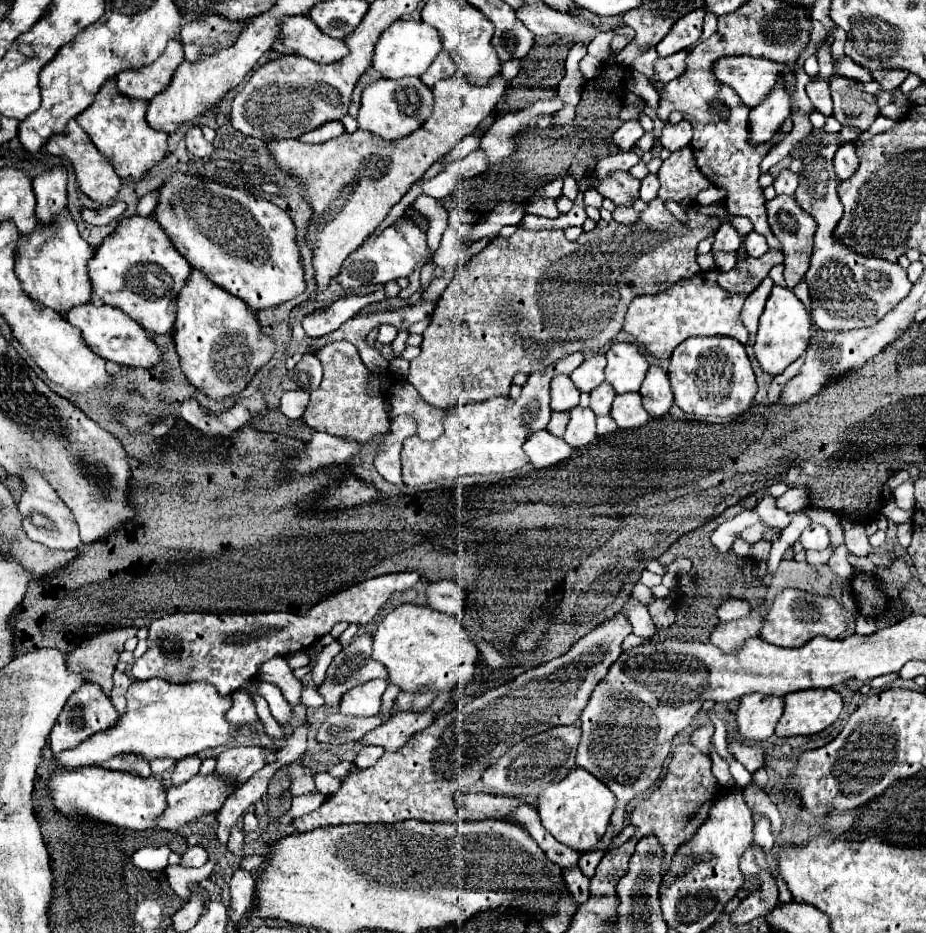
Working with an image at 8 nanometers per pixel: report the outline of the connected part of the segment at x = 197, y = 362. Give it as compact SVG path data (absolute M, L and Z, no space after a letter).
M202 271L190 273L178 299L176 315L176 351L188 381L214 399L240 393L256 371L274 355L276 345L260 331L254 311L238 297L216 287Z

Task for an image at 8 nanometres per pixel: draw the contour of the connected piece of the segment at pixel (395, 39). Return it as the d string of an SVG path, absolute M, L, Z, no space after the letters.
M398 19L388 27L380 41L376 43L374 55L372 55L372 67L388 79L402 79L402 77L420 77L430 63L436 59L440 53L442 43L440 43L440 33L434 27L428 27L422 21L414 19Z

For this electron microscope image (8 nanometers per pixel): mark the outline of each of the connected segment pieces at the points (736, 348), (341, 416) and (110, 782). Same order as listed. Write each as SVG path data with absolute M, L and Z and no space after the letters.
M726 335L690 337L682 341L670 357L668 375L676 405L682 411L700 417L736 417L750 407L756 395L756 377L744 345Z
M334 341L316 351L316 357L324 367L324 377L320 387L310 393L310 403L302 415L304 423L316 431L356 439L362 443L372 437L390 433L386 397L384 393L370 391L370 375L374 373L362 363L358 349L350 341Z
M80 767L72 771L52 773L46 781L48 797L52 805L68 817L86 817L98 823L108 823L114 827L126 829L152 829L156 817L166 807L166 793L160 777L150 775L142 779L138 775L130 775L124 771L110 771L104 767Z

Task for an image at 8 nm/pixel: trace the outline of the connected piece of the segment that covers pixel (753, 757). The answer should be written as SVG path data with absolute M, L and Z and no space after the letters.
M728 741L728 749L750 773L760 769L764 763L764 751L760 747L742 747L736 741Z

